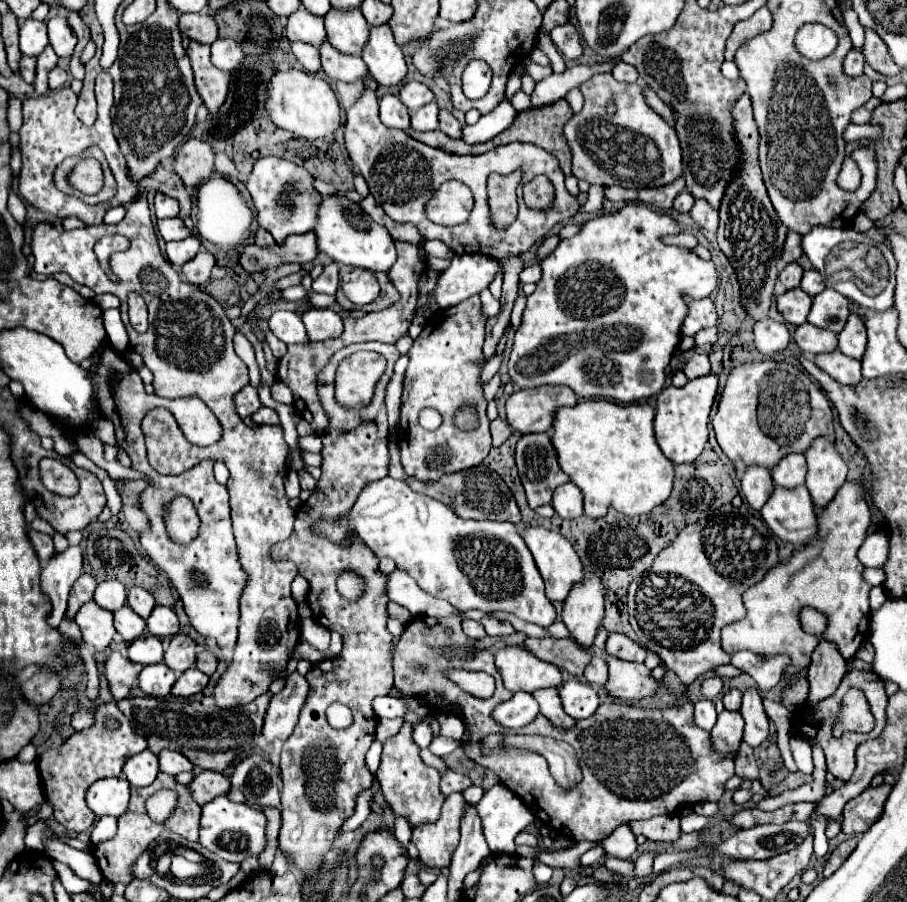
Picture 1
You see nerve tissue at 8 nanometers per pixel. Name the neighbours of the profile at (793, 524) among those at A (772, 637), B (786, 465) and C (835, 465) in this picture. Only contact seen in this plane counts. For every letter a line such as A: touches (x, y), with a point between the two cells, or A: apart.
A: touches (813, 535)
B: touches (789, 487)
C: touches (810, 497)

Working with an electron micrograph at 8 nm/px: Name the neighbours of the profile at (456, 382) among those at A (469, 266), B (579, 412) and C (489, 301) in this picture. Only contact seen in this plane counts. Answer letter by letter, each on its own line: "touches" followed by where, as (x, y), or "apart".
A: touches (460, 302)
B: apart
C: touches (482, 307)

